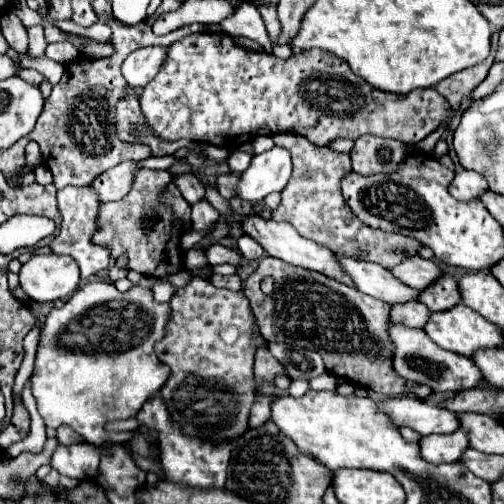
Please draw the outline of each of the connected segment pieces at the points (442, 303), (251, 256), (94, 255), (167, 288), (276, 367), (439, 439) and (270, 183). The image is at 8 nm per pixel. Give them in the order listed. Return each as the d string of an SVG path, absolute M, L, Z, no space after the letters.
M441 274L431 286L419 292L419 300L431 310L431 312L441 312L443 308L451 308L461 302L459 296L459 286L453 276Z
M243 234L237 242L237 252L241 254L243 260L261 260L263 258L263 248L247 234Z
M67 186L57 192L57 202L59 202L59 212L63 218L59 234L51 242L51 250L55 254L67 254L73 256L73 260L79 264L81 270L81 280L87 280L109 265L110 253L103 246L93 244L93 232L95 232L95 214L99 208L99 196L93 190L93 186Z
M157 282L153 286L153 298L155 298L155 302L167 302L173 294L175 294L175 288L171 284L167 284L167 282Z
M261 346L259 354L255 356L255 378L273 382L273 378L277 374L285 374L283 366L271 356L271 352L267 350L267 346Z
M457 430L453 434L431 434L421 438L421 458L429 464L445 464L457 462L463 448L467 448L467 434Z
M281 146L253 156L251 166L241 174L237 196L249 202L261 202L271 192L281 192L291 178L291 152Z

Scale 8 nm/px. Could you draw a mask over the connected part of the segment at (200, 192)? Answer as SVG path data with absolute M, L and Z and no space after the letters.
M187 174L187 176L175 176L173 178L177 188L181 190L183 198L189 202L189 204L197 204L199 200L205 198L205 186L193 176L193 174Z

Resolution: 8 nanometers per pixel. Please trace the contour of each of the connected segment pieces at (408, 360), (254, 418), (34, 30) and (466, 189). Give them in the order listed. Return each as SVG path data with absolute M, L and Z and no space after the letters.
M389 324L387 332L395 346L393 348L393 370L401 378L425 384L425 386L433 388L435 392L445 392L445 390L461 392L461 390L469 390L481 382L481 372L473 364L471 358L459 356L455 352L449 352L449 350L437 346L423 330L409 328L405 324Z
M257 398L253 408L251 408L251 416L249 416L249 426L251 428L259 428L265 422L271 420L271 408L269 408L271 398Z
M31 26L31 28L27 28L27 32L29 32L29 50L27 50L27 54L31 58L45 58L47 40L45 40L43 28L41 26Z
M463 168L455 172L455 178L449 184L449 194L457 200L471 200L477 198L479 192L485 192L487 188L489 188L487 180L479 172Z

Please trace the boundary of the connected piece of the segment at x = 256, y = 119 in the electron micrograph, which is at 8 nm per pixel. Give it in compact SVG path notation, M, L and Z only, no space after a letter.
M195 32L177 44L171 44L159 74L147 84L147 88L143 88L139 102L155 136L163 140L189 138L193 142L215 144L221 148L247 144L249 136L255 138L259 134L277 132L295 132L307 136L319 146L327 146L335 138L357 140L365 134L417 144L449 114L447 100L435 88L417 88L409 94L383 92L357 76L345 60L331 52L315 48L293 54L291 58L277 58L275 54L245 50L225 32Z

